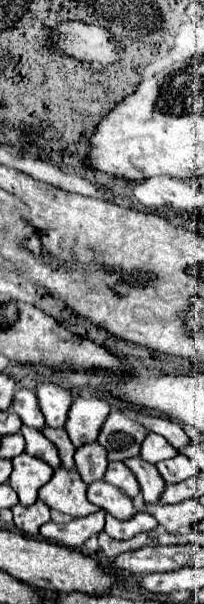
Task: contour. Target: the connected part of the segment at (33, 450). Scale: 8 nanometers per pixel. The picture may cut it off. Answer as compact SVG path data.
M23 426L21 432L23 432L23 438L25 438L25 442L27 442L25 452L27 452L29 456L41 458L41 460L47 462L51 468L59 468L59 466L61 466L57 448L53 448L53 444L51 444L49 440L45 440L45 436L41 436L41 430Z

